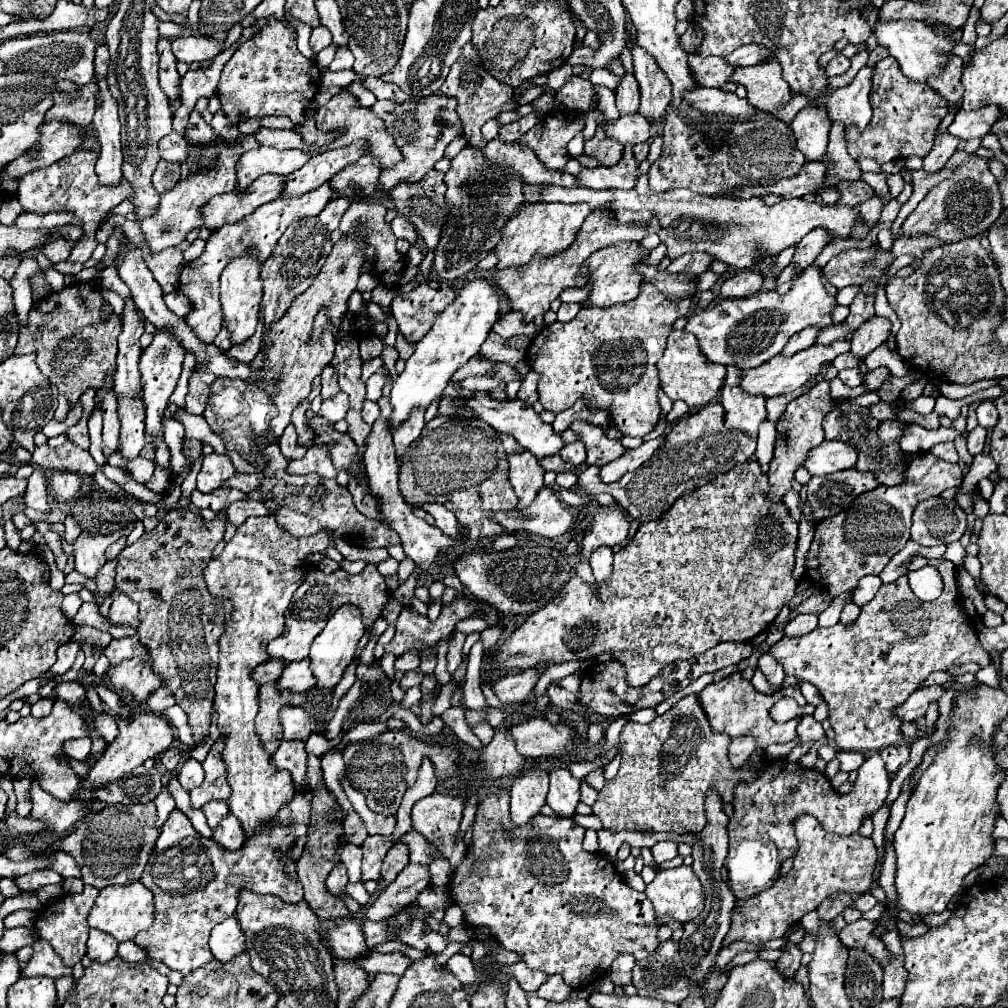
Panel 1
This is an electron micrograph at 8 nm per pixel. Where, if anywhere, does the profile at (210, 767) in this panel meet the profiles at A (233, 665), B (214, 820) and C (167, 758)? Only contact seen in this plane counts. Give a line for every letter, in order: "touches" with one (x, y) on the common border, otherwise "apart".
A: touches (225, 766)
B: touches (212, 800)
C: apart

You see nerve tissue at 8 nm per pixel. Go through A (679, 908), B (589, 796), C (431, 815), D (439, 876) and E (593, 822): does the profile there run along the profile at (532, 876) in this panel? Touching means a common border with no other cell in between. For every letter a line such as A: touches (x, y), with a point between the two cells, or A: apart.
A: touches (650, 904)
B: apart
C: touches (462, 860)
D: touches (450, 880)
E: touches (578, 823)

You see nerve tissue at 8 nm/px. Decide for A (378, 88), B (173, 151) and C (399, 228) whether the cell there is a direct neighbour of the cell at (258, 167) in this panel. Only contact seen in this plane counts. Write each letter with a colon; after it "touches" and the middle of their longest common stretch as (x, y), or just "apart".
A: apart
B: apart
C: apart

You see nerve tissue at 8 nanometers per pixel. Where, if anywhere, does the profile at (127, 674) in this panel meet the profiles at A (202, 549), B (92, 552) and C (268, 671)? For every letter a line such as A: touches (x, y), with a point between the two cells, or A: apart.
A: touches (154, 672)
B: apart
C: apart

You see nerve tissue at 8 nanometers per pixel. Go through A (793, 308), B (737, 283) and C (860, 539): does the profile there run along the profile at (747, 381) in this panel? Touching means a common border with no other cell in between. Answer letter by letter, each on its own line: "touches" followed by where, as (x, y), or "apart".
A: touches (761, 363)
B: apart
C: apart

